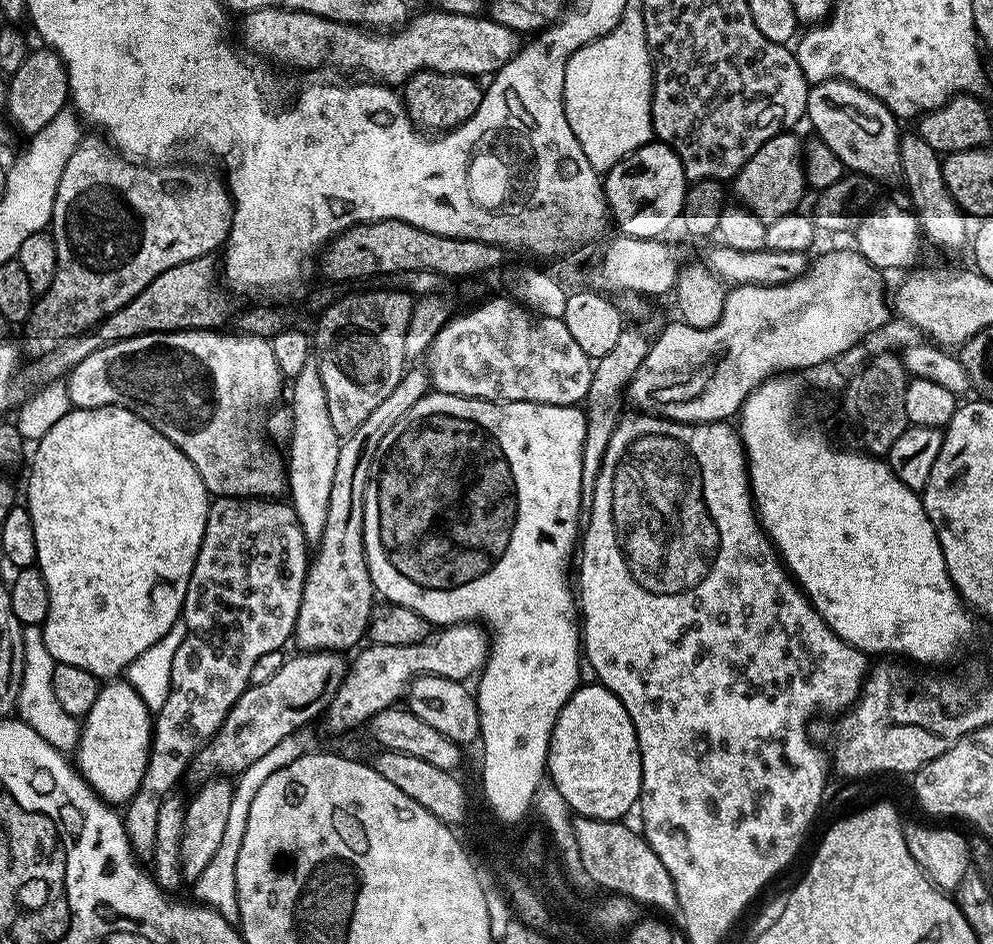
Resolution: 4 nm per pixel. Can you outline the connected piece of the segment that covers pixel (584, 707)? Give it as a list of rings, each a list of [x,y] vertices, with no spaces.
[[[599,682],[581,683],[574,695],[566,702],[566,706],[562,706],[562,710],[558,714],[558,718],[554,722],[554,730],[552,737],[548,743],[548,763],[546,772],[552,778],[554,785],[561,791],[562,797],[566,800],[573,813],[579,814],[581,817],[588,817],[594,820],[619,821],[624,815],[623,812],[628,812],[637,807],[640,799],[640,787],[642,786],[642,758],[640,757],[640,747],[638,746],[638,738],[634,730],[634,722],[630,718],[630,714],[626,710],[626,706],[622,706],[622,702],[611,690],[604,687]]]

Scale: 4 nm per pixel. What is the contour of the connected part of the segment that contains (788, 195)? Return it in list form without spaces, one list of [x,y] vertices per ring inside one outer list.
[[[785,130],[767,140],[734,177],[737,196],[735,199],[765,222],[797,211],[801,207],[800,199],[804,196],[804,190],[806,191],[802,144],[800,146],[799,138],[792,135],[796,134]]]

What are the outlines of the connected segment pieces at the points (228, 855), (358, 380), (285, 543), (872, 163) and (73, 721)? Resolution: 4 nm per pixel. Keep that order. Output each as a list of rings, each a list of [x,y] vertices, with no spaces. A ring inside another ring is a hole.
[[[303,731],[290,733],[286,738],[282,738],[282,742],[278,742],[278,746],[273,746],[266,754],[262,754],[258,762],[254,762],[245,772],[235,777],[230,798],[230,815],[226,821],[226,830],[222,833],[222,842],[215,851],[214,858],[210,858],[207,863],[206,870],[202,870],[202,874],[198,874],[198,878],[191,885],[192,892],[196,895],[193,897],[205,908],[213,908],[218,914],[229,918],[238,917],[238,890],[234,874],[238,867],[238,850],[242,850],[242,838],[246,835],[246,818],[250,818],[250,802],[254,802],[254,794],[258,794],[262,782],[266,782],[270,774],[278,774],[278,770],[290,766],[290,762],[309,751],[310,744],[304,735]]]
[[[377,287],[377,292],[354,292],[334,301],[324,312],[320,313],[314,331],[314,352],[320,361],[320,377],[326,392],[326,402],[330,406],[330,422],[340,437],[354,434],[366,417],[387,398],[390,390],[398,386],[401,376],[406,371],[404,358],[404,339],[406,326],[410,326],[413,297],[407,292],[393,291],[387,287]]]
[[[215,497],[208,505],[206,530],[184,599],[182,619],[186,622],[186,638],[174,654],[168,675],[168,696],[155,713],[152,745],[148,751],[146,770],[140,788],[122,812],[128,843],[137,857],[151,857],[158,810],[173,791],[172,788],[191,769],[196,755],[208,745],[212,735],[222,726],[226,714],[251,685],[251,670],[262,654],[278,651],[293,639],[298,610],[302,606],[302,590],[308,577],[310,541],[302,534],[298,514],[291,503],[279,504],[273,498]]]
[[[823,80],[811,85],[808,89],[807,123],[812,123],[815,134],[826,147],[834,152],[844,163],[849,173],[857,176],[866,176],[873,182],[892,180],[901,175],[900,170],[900,138],[902,129],[899,128],[898,118],[879,100],[866,90],[854,86],[849,80]]]
[[[28,626],[24,628],[24,673],[20,683],[20,696],[16,699],[19,719],[34,730],[41,738],[46,738],[50,746],[54,746],[58,751],[65,754],[75,753],[82,731],[77,717],[71,716],[62,710],[58,698],[54,698],[54,670],[56,669],[56,659],[46,650],[44,633],[39,627]]]

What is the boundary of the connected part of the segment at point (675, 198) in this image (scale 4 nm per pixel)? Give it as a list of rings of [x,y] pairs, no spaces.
[[[649,142],[618,162],[602,180],[608,211],[619,231],[634,238],[655,240],[679,221],[684,192],[689,180],[684,177],[682,162],[669,144]]]

